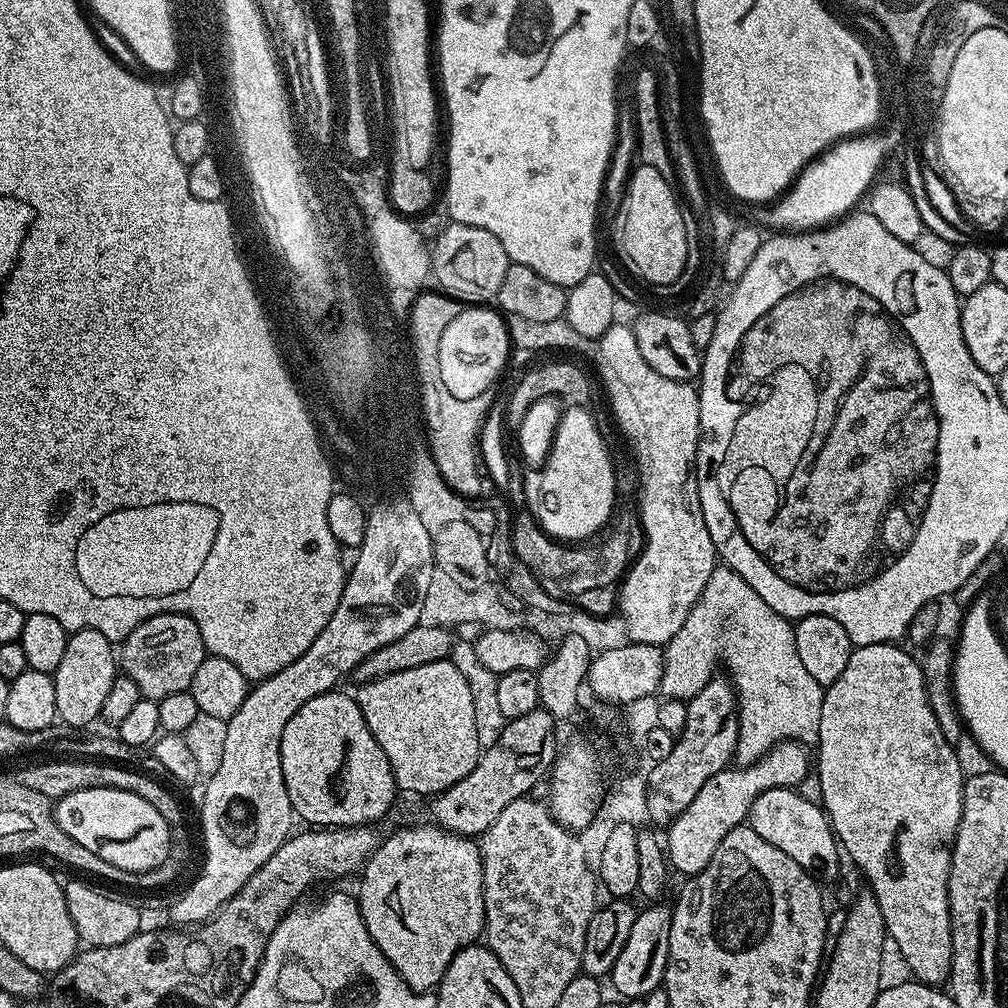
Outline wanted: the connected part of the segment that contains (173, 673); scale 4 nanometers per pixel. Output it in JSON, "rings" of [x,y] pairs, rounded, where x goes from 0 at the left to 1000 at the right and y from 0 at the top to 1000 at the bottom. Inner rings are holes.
{"rings":[[[162,607],[141,617],[123,634],[121,667],[137,677],[140,691],[157,696],[169,688],[188,686],[203,650],[200,629],[194,618],[179,607]]]}

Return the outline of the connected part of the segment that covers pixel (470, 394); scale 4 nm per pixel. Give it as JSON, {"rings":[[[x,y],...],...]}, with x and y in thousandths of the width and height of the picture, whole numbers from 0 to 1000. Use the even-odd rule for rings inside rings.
{"rings":[[[488,304],[457,305],[454,315],[442,323],[438,339],[435,341],[435,359],[438,366],[438,379],[450,395],[465,397],[481,392],[492,372],[500,365],[506,350],[504,322],[501,314]]]}

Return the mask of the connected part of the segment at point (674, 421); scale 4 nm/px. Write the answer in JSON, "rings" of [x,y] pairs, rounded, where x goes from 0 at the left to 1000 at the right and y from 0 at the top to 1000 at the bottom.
{"rings":[[[608,319],[601,331],[597,331],[594,337],[590,338],[589,349],[591,345],[591,365],[595,368],[595,377],[599,380],[599,385],[603,388],[603,393],[607,396],[607,409],[611,412],[611,417],[615,420],[615,425],[619,428],[618,436],[625,441],[625,447],[629,453],[629,459],[633,469],[633,516],[639,519],[639,545],[630,553],[629,559],[624,563],[613,588],[613,607],[614,610],[621,613],[623,618],[623,627],[626,634],[633,639],[653,639],[661,641],[677,625],[677,617],[685,609],[685,605],[692,597],[696,585],[700,583],[700,577],[704,575],[704,569],[712,563],[712,553],[710,543],[704,534],[704,526],[700,526],[700,514],[696,510],[696,502],[692,494],[692,482],[690,481],[690,470],[688,461],[690,459],[690,447],[694,438],[694,390],[686,380],[677,377],[666,377],[657,375],[641,355],[633,347],[633,339],[629,335],[629,327],[622,320]]]}

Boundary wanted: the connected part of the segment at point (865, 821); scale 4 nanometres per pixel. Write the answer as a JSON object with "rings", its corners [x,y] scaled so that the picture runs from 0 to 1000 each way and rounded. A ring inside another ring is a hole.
{"rings":[[[888,638],[846,642],[843,657],[839,657],[839,665],[831,669],[827,678],[820,680],[815,696],[815,716],[812,720],[812,732],[808,739],[808,769],[810,775],[813,777],[813,797],[817,803],[818,810],[821,811],[821,816],[825,818],[825,826],[829,829],[836,848],[842,849],[849,856],[865,890],[871,895],[877,912],[877,924],[883,930],[884,936],[885,933],[889,936],[898,958],[906,964],[902,965],[912,975],[926,978],[936,977],[936,972],[938,975],[944,966],[944,912],[940,902],[940,868],[944,854],[944,836],[948,833],[950,815],[956,803],[958,773],[954,764],[950,762],[947,748],[942,736],[935,732],[931,712],[927,712],[927,704],[923,704],[921,699],[913,655],[901,647],[896,647]]]}

